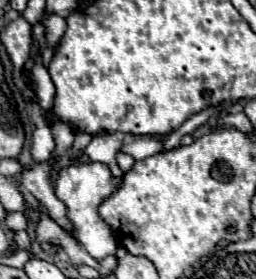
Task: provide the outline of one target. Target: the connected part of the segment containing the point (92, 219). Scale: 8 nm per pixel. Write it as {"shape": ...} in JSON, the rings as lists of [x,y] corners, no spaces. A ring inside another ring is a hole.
{"shape":[[[73,162],[67,168],[61,168],[57,174],[55,196],[67,206],[67,220],[71,222],[75,240],[85,246],[85,250],[95,258],[103,260],[109,254],[115,254],[117,240],[111,232],[111,226],[101,218],[99,206],[121,186],[121,178],[113,176],[109,166],[103,162]]]}

